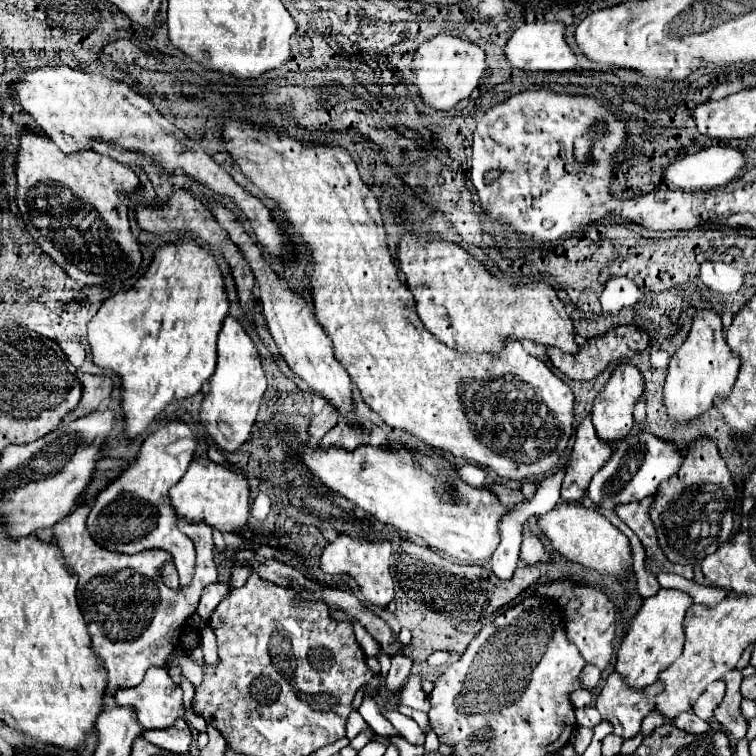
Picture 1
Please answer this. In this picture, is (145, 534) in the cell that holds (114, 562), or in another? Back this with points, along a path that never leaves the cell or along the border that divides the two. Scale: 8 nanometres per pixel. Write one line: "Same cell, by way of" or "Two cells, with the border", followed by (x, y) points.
Two cells, with the border (88, 533), (101, 548), (108, 549), (109, 552), (135, 555), (147, 550), (164, 550), (171, 554), (172, 559)

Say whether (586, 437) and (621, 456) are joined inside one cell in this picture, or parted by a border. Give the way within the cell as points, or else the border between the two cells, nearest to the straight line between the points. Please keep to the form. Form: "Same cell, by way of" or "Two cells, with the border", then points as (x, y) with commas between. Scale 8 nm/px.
Two cells, with the border (587, 493), (592, 477), (608, 462), (608, 459), (611, 457), (613, 445)

